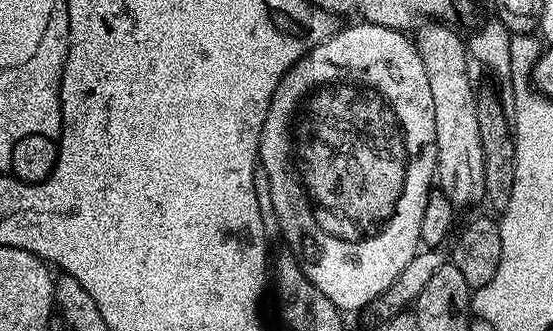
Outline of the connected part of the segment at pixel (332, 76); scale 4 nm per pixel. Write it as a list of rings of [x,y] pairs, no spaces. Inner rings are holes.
[[[356,24],[357,26],[349,26],[346,30],[334,33],[325,39],[324,42],[314,46],[311,52],[307,52],[300,58],[297,63],[290,66],[288,70],[281,75],[281,83],[279,88],[275,88],[275,96],[271,100],[271,104],[265,112],[263,120],[263,132],[261,133],[261,143],[257,149],[259,155],[260,169],[265,170],[267,179],[270,181],[271,198],[274,200],[275,216],[278,217],[279,228],[281,229],[280,237],[285,238],[288,249],[294,258],[301,263],[301,270],[307,276],[307,280],[311,280],[311,284],[315,284],[315,288],[319,288],[319,292],[323,292],[323,296],[327,296],[327,300],[331,300],[343,312],[349,310],[359,310],[363,306],[376,303],[377,297],[382,294],[393,281],[395,281],[403,272],[403,268],[407,268],[407,264],[411,264],[411,260],[417,254],[421,246],[421,233],[419,232],[419,224],[423,224],[423,208],[427,208],[427,200],[431,193],[431,187],[435,182],[437,172],[437,137],[435,136],[435,104],[431,104],[431,84],[427,84],[427,68],[423,68],[423,62],[419,56],[416,45],[412,41],[409,42],[404,33],[400,30],[392,30],[391,28],[383,28],[382,26],[371,26],[368,24]]]

